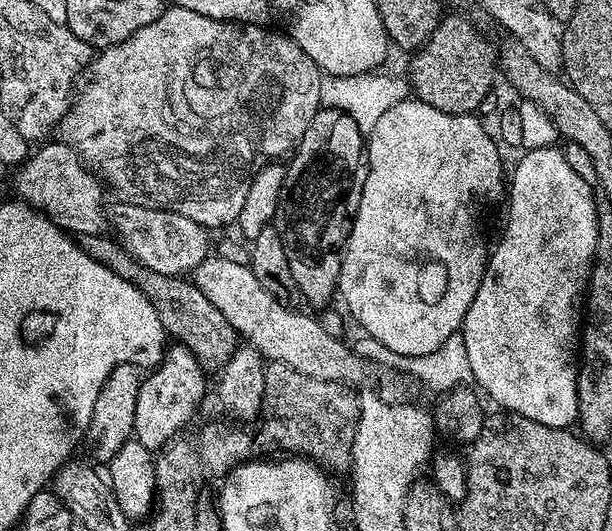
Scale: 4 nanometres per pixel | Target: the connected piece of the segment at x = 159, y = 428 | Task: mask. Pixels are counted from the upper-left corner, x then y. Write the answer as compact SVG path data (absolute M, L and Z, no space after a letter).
M170 345L160 366L144 375L135 403L132 437L149 451L164 450L186 429L187 423L198 413L207 389L205 377L207 377L206 371L186 346Z

